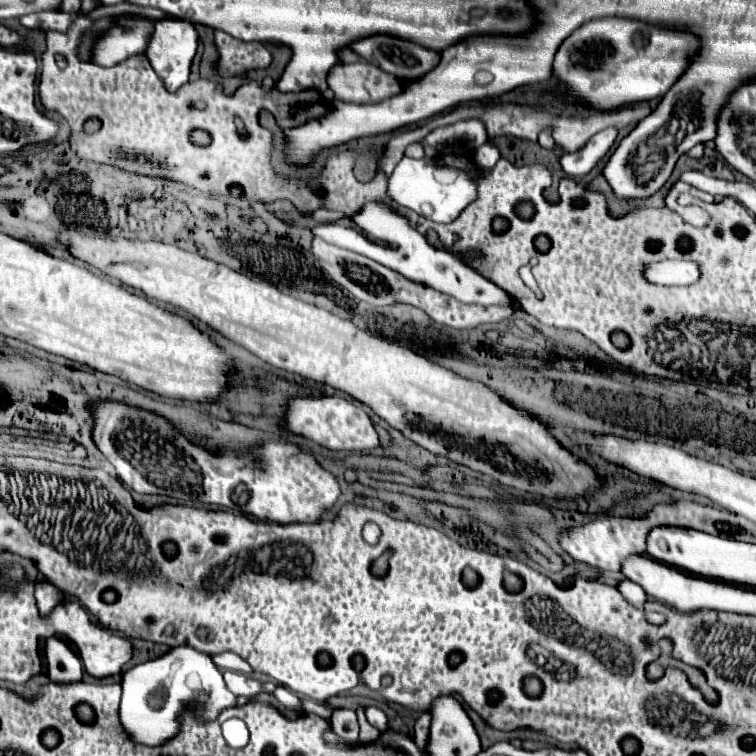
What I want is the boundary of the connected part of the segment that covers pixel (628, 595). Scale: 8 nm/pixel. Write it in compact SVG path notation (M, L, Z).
M625 579L625 581L619 583L619 591L623 593L623 597L625 597L631 605L635 605L637 609L643 609L643 603L647 601L647 595L645 595L645 591L641 589L641 585Z

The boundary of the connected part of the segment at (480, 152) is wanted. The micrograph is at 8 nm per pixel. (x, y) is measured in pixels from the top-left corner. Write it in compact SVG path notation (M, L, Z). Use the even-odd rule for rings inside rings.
M487 141L485 145L481 145L481 147L477 147L475 151L473 151L473 161L475 161L475 165L479 165L483 171L491 171L493 167L495 167L495 163L499 161L499 151L497 151L497 147L491 143L491 141Z

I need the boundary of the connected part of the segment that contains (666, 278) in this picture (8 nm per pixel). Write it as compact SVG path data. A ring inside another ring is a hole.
M659 261L646 267L645 278L661 287L688 286L698 281L701 276L698 263L693 261Z

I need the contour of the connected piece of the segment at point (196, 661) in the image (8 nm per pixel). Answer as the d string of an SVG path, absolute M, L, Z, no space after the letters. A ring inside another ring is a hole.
M175 647L167 655L155 659L155 661L147 661L147 663L141 663L141 665L129 669L123 675L121 687L123 687L123 697L121 697L121 705L119 705L121 727L127 733L127 737L131 737L133 743L139 743L145 747L163 745L165 741L179 735L181 713L187 707L191 709L191 713L197 721L217 721L217 717L221 715L223 709L237 705L237 697L227 689L227 685L223 681L223 673L213 665L211 657L201 651L195 651L191 647Z

